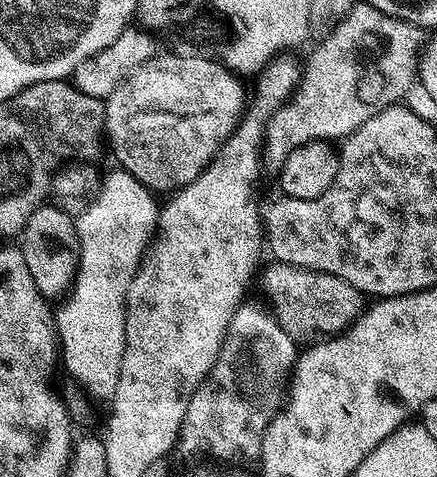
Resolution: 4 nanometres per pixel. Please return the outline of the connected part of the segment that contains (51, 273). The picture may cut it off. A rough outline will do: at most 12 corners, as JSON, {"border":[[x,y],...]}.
{"border":[[30,213],[18,246],[45,299],[71,292],[80,265],[73,216]]}

